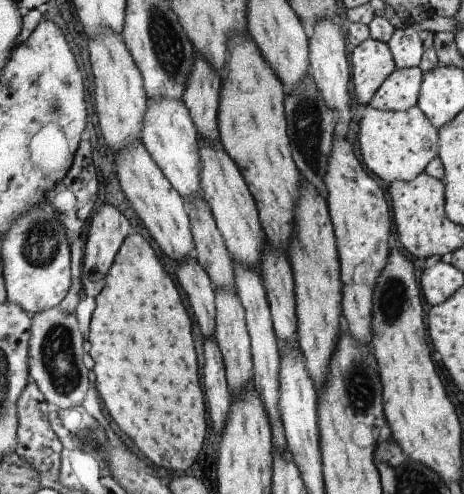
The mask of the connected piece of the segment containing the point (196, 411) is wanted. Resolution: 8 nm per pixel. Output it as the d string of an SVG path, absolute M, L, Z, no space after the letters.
M140 234L125 239L109 272L106 290L95 298L96 310L88 336L92 345L90 356L96 363L93 370L98 396L118 428L134 440L152 464L172 472L184 472L196 462L206 438L206 402L198 376L190 316L174 280L164 270L150 242Z

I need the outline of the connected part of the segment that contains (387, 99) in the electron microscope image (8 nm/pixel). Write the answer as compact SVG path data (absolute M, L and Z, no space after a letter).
M419 67L394 70L367 106L382 111L406 111L417 106L422 78Z

